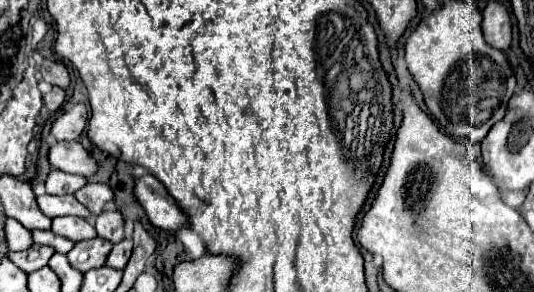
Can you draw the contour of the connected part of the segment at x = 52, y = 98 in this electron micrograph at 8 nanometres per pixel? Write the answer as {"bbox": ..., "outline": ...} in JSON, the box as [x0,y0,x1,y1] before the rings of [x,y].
{"bbox":[43,86,65,112],"outline":[[[53,86],[53,90],[51,90],[51,92],[43,94],[43,104],[47,106],[47,110],[49,110],[49,112],[55,112],[55,110],[63,104],[63,100],[65,100],[65,90],[55,88],[55,86]]]}

